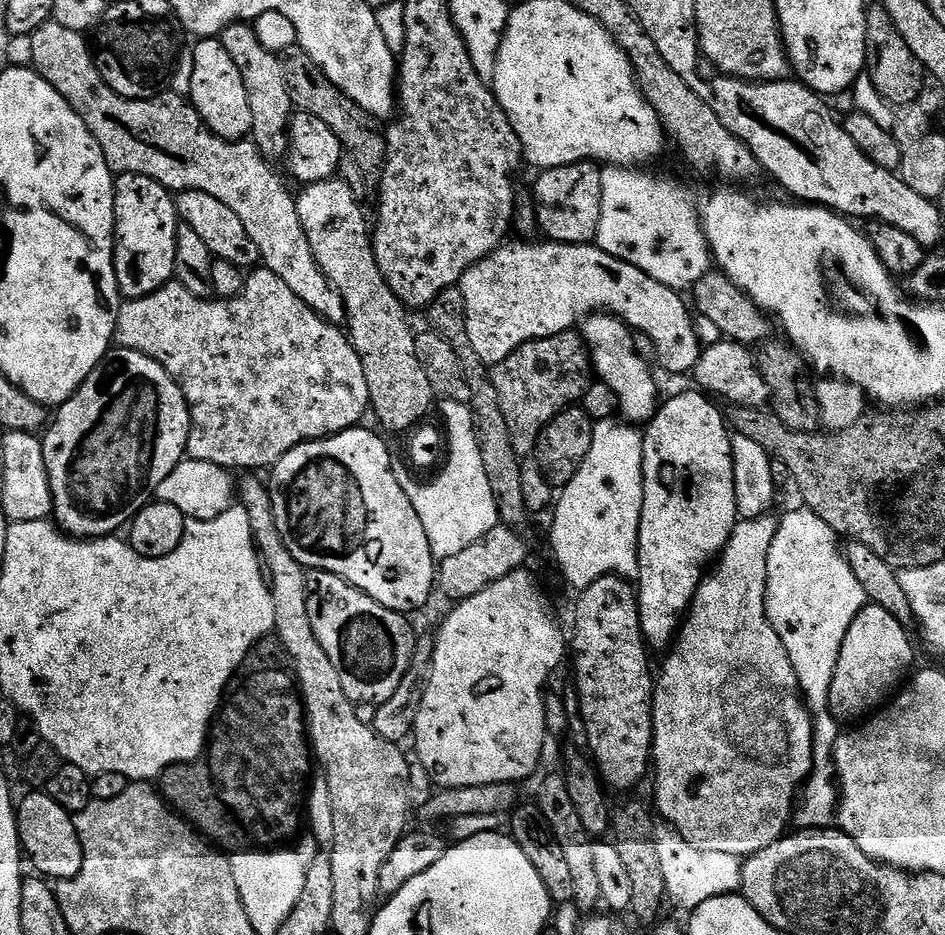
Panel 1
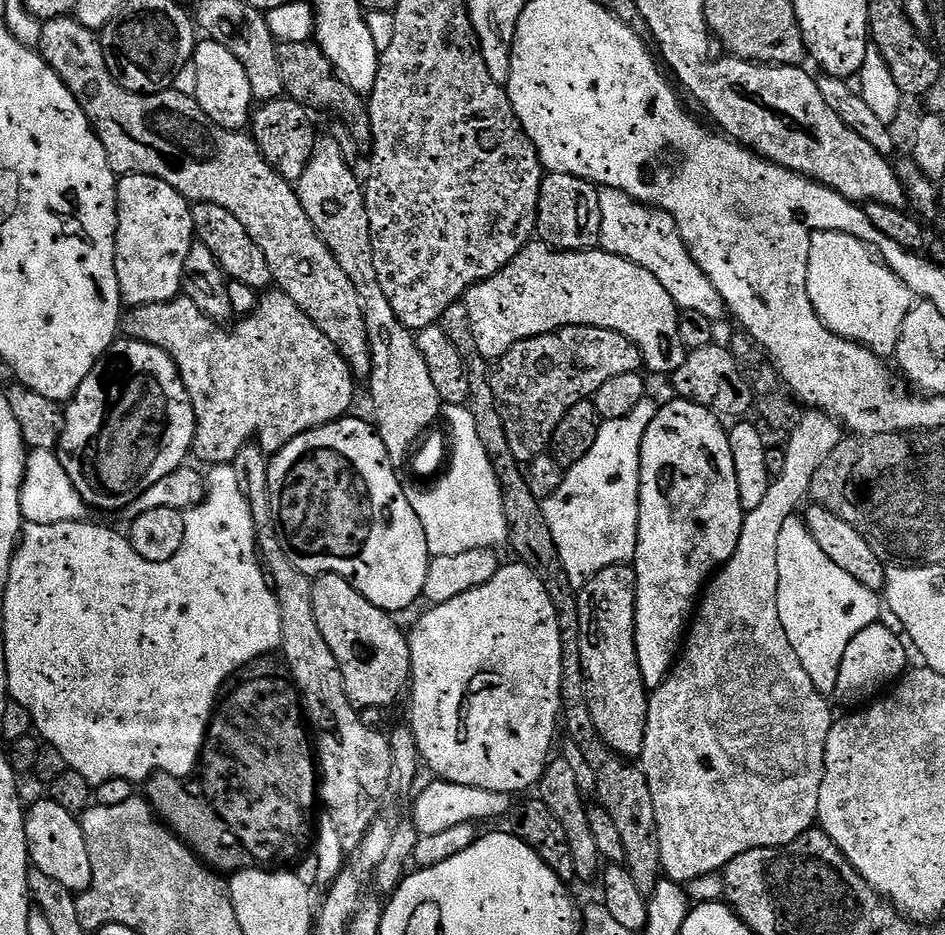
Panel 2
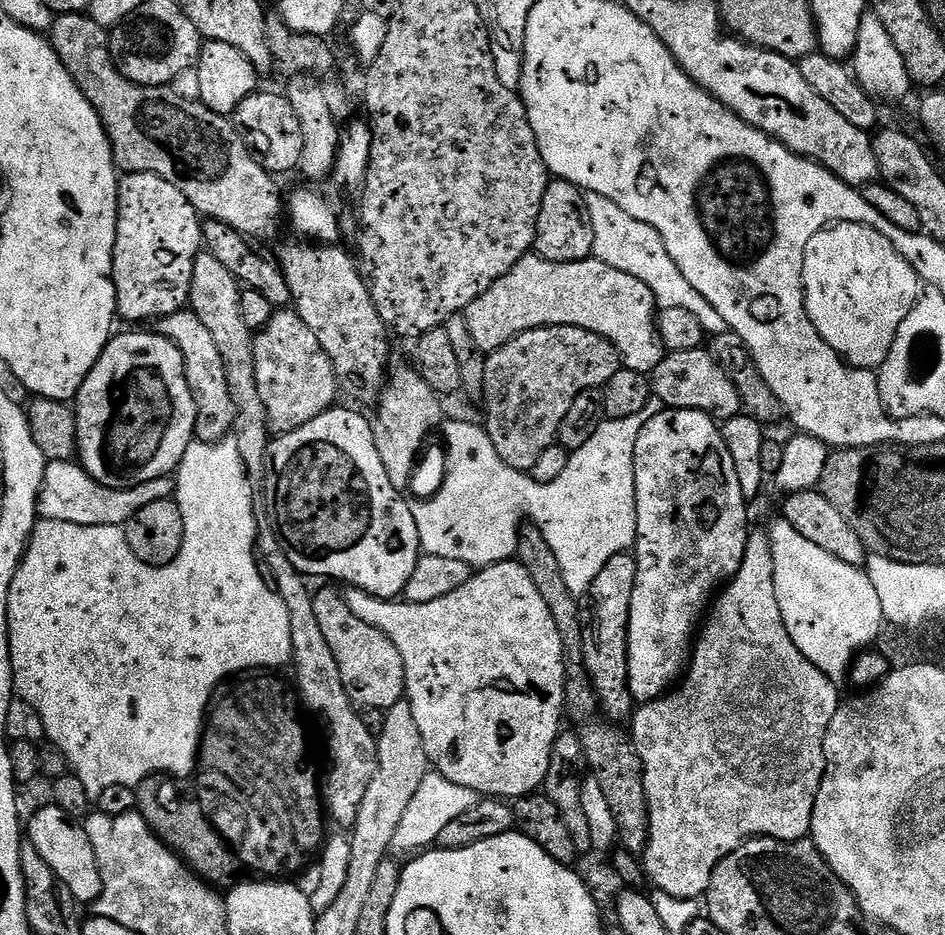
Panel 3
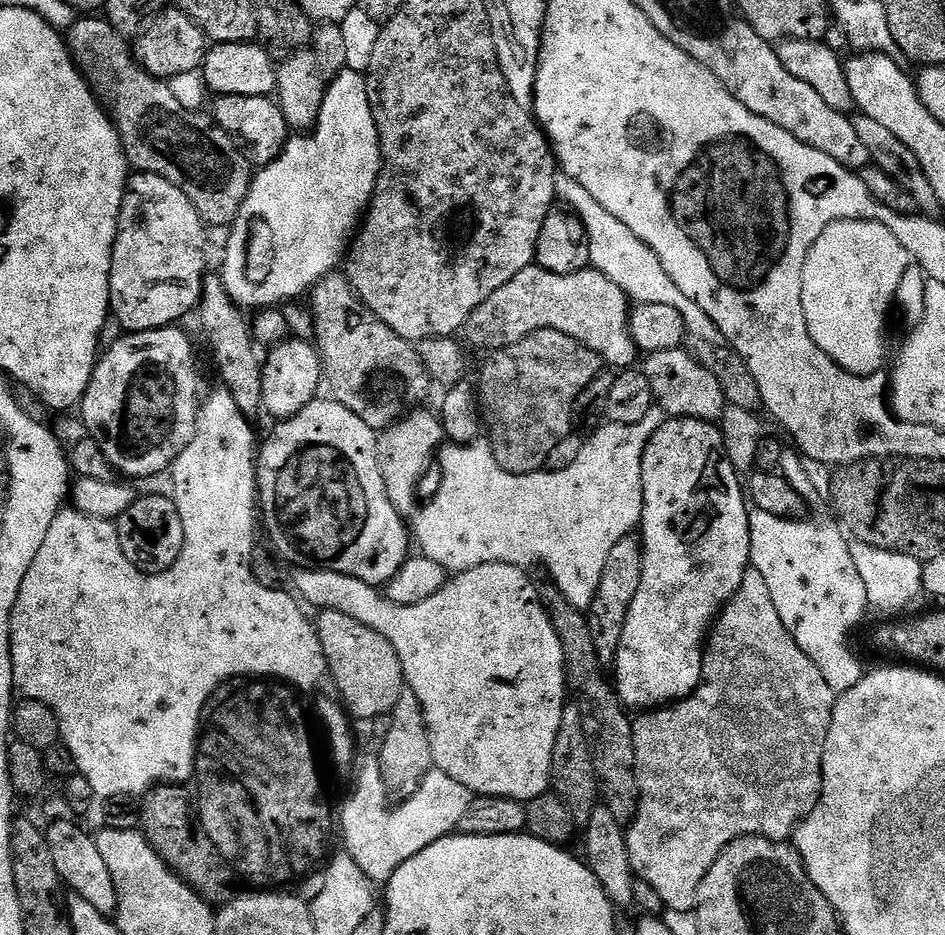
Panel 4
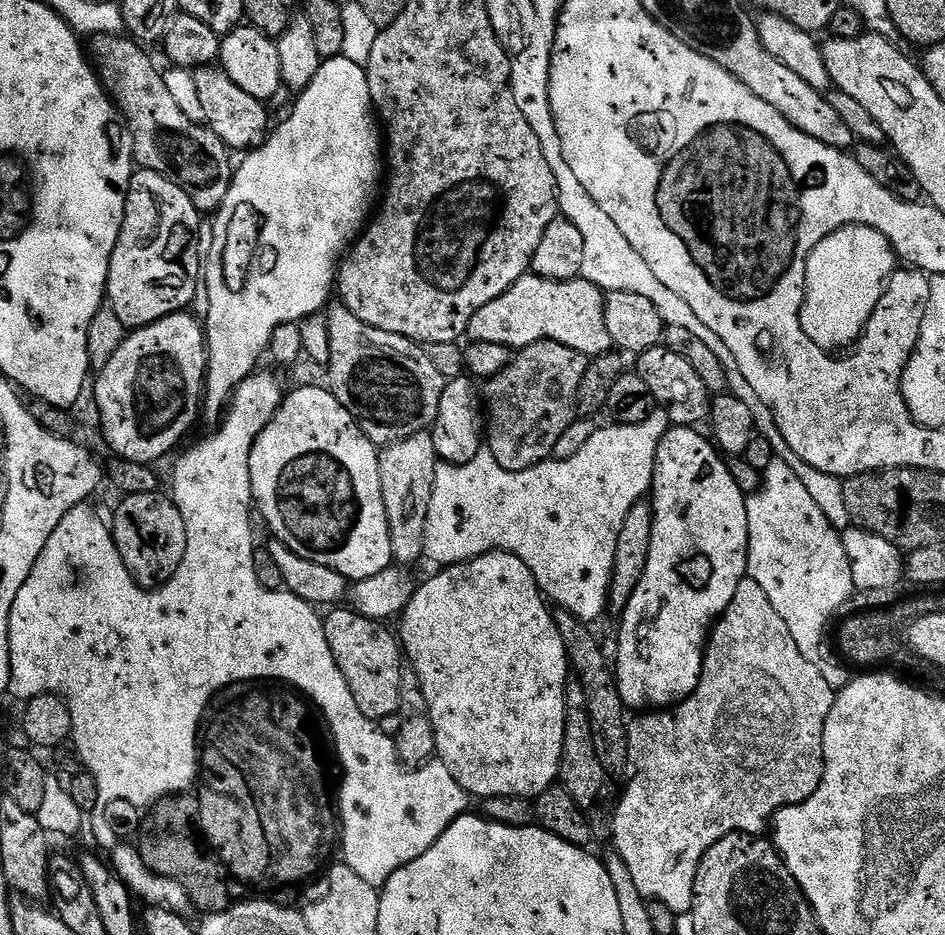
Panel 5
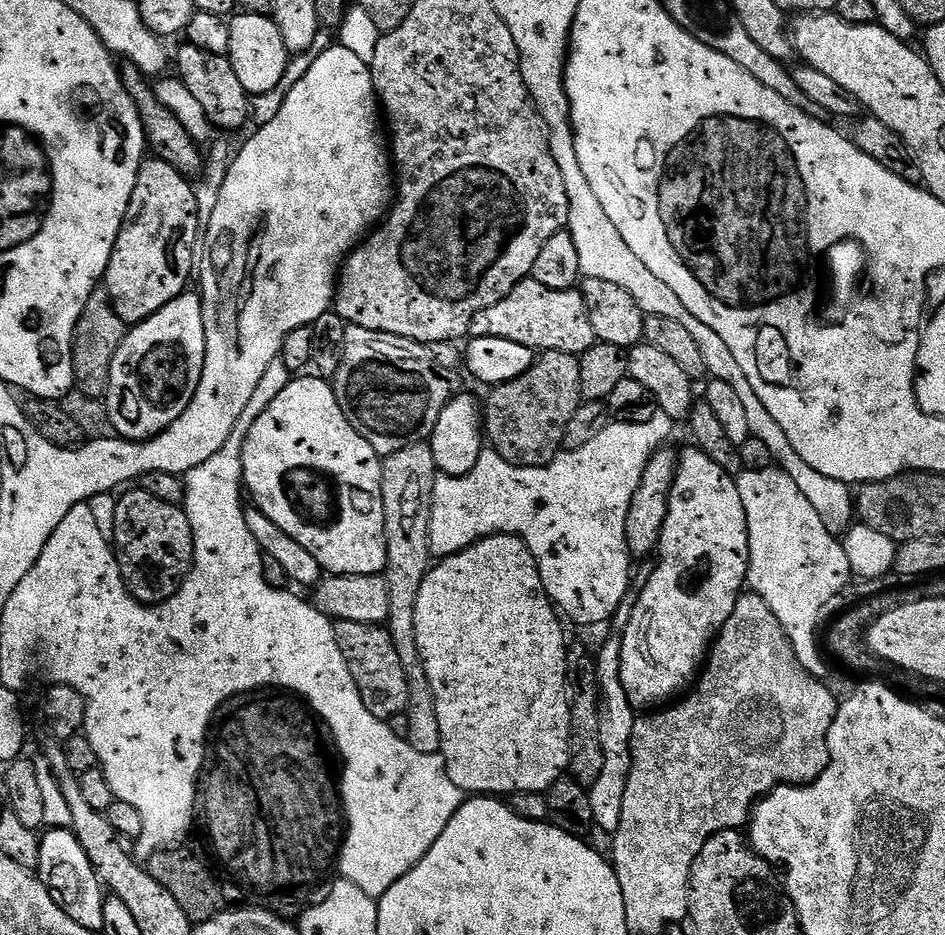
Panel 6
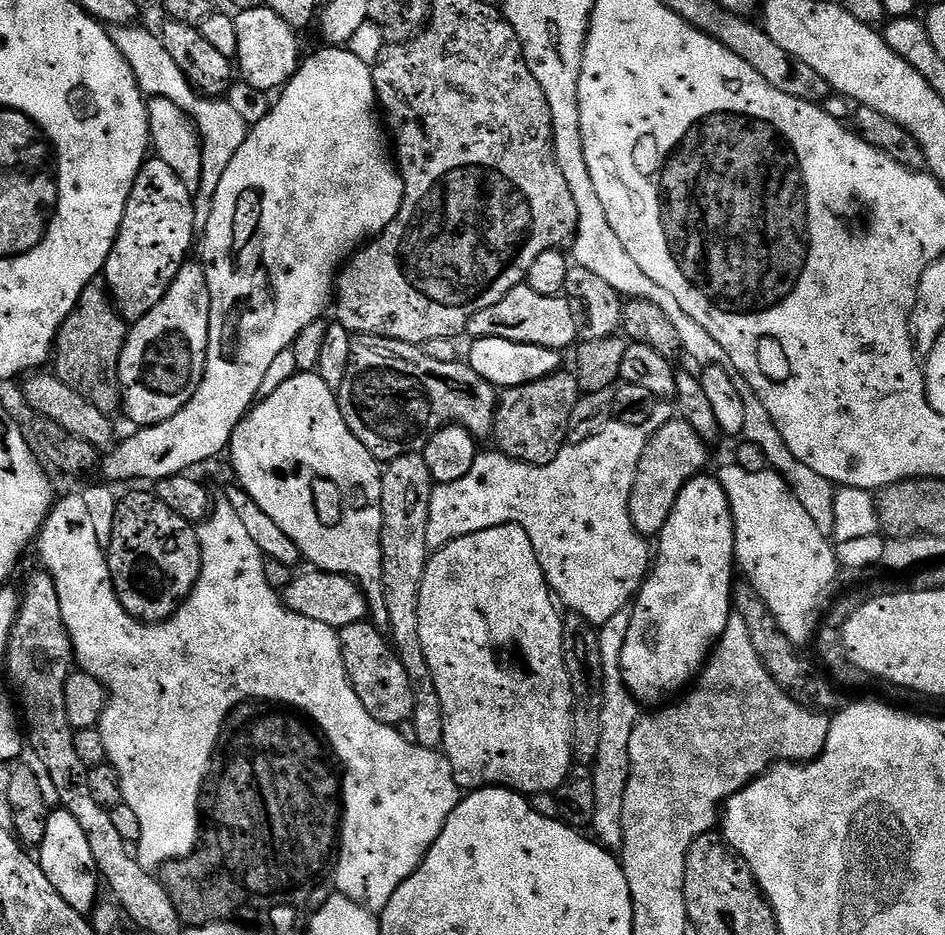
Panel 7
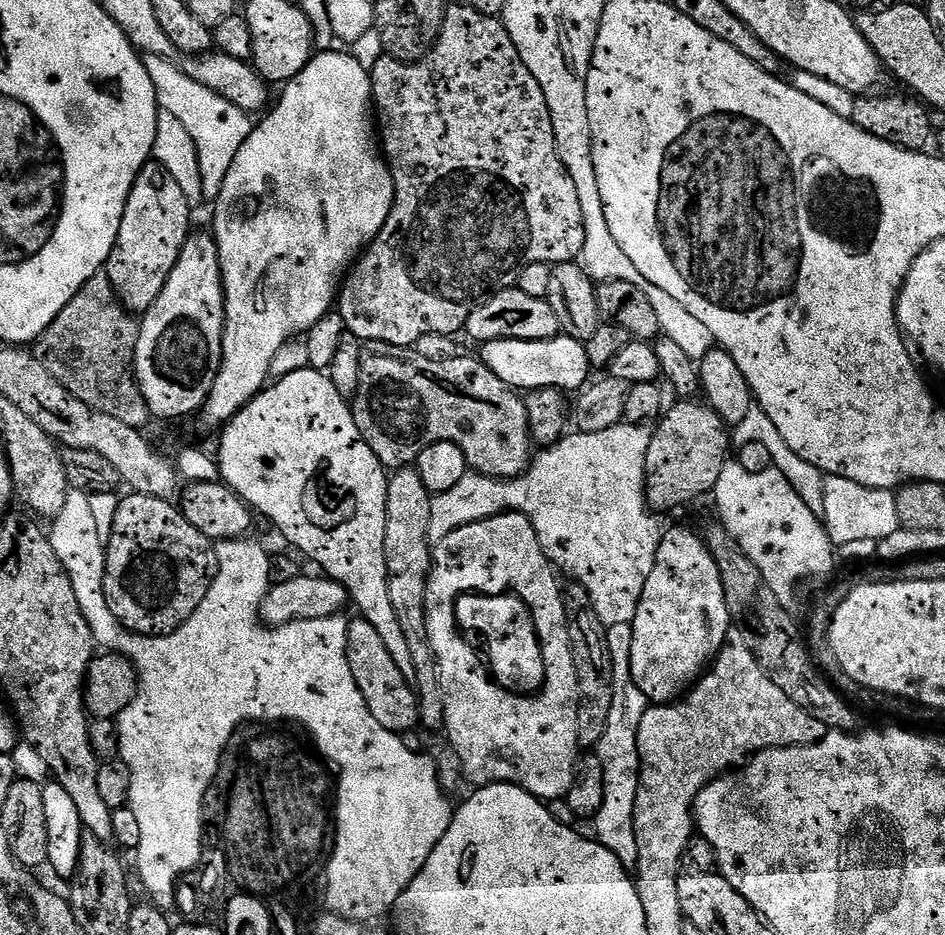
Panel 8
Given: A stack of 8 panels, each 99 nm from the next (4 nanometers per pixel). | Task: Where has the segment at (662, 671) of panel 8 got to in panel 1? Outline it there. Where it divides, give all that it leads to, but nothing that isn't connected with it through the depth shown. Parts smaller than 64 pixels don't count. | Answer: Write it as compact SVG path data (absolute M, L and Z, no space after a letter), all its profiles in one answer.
M695 391L680 392L677 396L670 397L665 404L663 401L642 432L644 493L638 530L638 599L640 629L652 650L667 649L673 643L682 617L692 604L696 588L704 579L710 562L715 561L726 546L738 519L729 421L725 413L723 416L712 405L715 403L703 391Z

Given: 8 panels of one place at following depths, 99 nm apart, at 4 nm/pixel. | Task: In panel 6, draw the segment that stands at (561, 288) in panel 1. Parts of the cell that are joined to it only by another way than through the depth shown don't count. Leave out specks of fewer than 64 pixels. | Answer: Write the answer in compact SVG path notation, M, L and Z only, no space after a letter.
M531 278L521 280L502 302L478 310L478 314L474 314L471 335L475 338L506 338L506 342L518 342L540 352L569 352L574 357L598 343L594 326L590 326L586 302L579 291L550 290L550 286L542 286L542 282Z

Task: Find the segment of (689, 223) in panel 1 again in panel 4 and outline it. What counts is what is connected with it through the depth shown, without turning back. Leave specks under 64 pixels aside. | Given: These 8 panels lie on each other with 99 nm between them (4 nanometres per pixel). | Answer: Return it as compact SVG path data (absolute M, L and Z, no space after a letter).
M557 175L556 194L567 207L578 213L586 226L591 267L606 274L610 282L614 282L627 294L629 301L636 304L654 302L657 306L674 306L674 310L682 314L684 325L688 328L688 336L706 338L706 342L714 342L717 345L721 343L720 331L718 326L714 326L714 322L710 322L710 314L706 314L706 310L702 310L698 302L686 298L686 294L682 294L678 286L674 286L674 278L666 274L662 262L658 262L658 254L654 254L654 250L650 250L650 246L646 246L646 242L642 242L642 238L638 238L638 234L630 230L630 226L622 226L622 222L618 222L618 218L614 218L614 214L604 209L591 194L586 194L585 188L578 186L574 178Z

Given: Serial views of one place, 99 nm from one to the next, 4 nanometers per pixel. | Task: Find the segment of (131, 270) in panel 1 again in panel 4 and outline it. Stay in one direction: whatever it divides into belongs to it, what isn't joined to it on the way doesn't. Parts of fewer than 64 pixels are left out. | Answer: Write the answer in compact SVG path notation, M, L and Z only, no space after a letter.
M149 172L129 175L110 266L110 312L125 333L170 328L179 325L183 316L197 311L206 275L204 231L206 225L192 200L174 182Z

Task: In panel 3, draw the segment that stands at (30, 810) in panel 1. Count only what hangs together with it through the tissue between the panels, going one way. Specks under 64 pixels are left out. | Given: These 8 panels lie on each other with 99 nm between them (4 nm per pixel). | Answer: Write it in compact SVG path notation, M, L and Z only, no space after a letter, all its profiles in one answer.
M47 806L40 808L32 817L26 820L27 843L42 854L43 860L49 864L50 870L66 882L66 890L74 894L77 905L95 905L96 899L102 894L102 878L98 870L98 862L94 858L94 846L90 846L90 838L86 838L83 823L67 816L61 808Z

